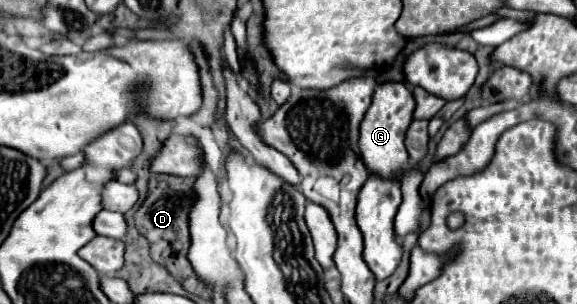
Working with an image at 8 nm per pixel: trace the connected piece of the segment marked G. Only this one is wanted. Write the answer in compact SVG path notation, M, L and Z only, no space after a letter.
M382 83L376 89L372 105L366 111L366 117L360 125L360 151L368 171L380 175L382 179L398 179L402 185L404 203L398 209L398 215L394 221L398 239L404 239L408 233L418 233L420 215L424 215L424 211L428 209L424 199L420 199L418 195L420 179L424 179L424 173L414 163L408 161L408 151L404 147L404 137L412 123L412 111L414 111L414 97L404 83Z

